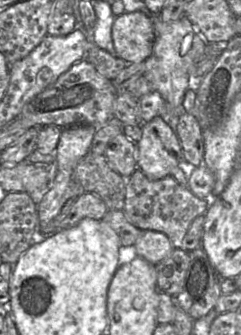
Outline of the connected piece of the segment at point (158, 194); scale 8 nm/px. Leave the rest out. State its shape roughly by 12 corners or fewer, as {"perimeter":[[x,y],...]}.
{"perimeter":[[171,175],[126,178],[123,211],[181,248],[208,204]]}

